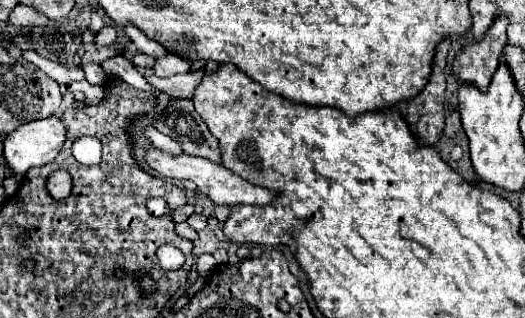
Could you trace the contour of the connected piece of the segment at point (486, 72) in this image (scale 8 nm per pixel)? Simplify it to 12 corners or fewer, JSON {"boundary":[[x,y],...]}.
{"boundary":[[508,18],[470,42],[454,76],[486,92],[506,46]]}

